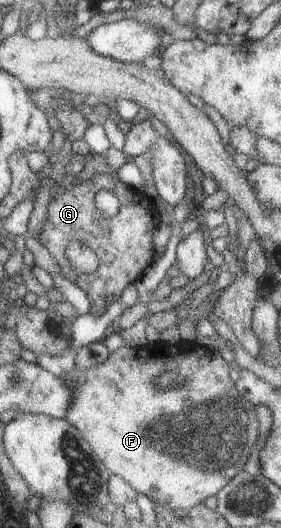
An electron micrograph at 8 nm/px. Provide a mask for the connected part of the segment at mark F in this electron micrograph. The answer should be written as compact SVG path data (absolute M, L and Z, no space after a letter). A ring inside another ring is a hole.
M180 340L174 345L165 343L164 341L155 341L145 344L142 347L120 347L112 352L108 352L106 360L95 364L85 370L80 370L76 366L73 371L58 378L70 391L70 406L67 406L64 418L81 436L86 439L90 446L93 456L101 462L101 464L115 476L121 477L129 486L133 487L137 493L144 494L155 505L167 506L169 509L189 511L189 508L201 503L208 496L214 496L216 492L227 484L230 478L233 478L242 466L245 464L247 457L253 450L255 442L257 442L257 426L258 420L252 405L246 401L236 389L235 383L229 379L227 374L230 366L217 351L208 347L201 347L196 341ZM165 371L177 373L184 378L181 385L176 385L167 390L159 390L154 386L156 376Z

